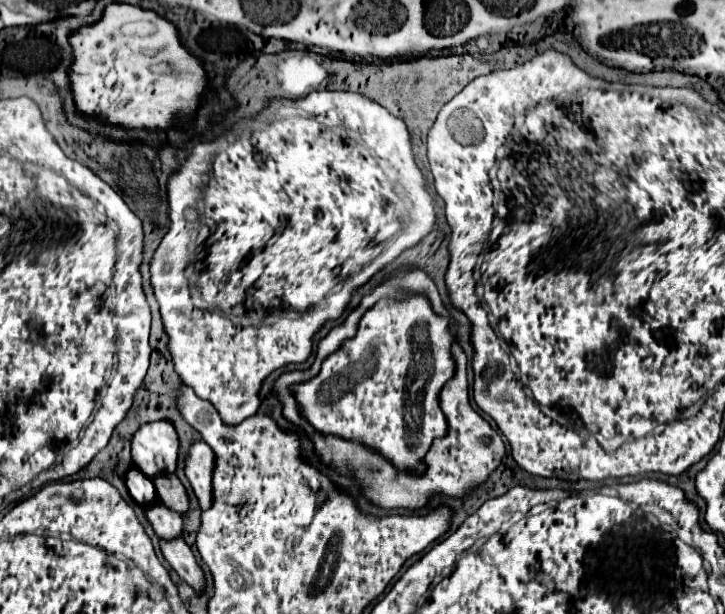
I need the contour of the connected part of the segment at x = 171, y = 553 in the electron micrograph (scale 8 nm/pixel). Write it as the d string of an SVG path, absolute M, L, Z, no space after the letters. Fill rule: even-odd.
M182 537L176 539L160 539L160 549L164 559L170 563L170 567L188 583L192 585L198 593L204 587L204 573L198 567L190 547L186 545L186 541Z

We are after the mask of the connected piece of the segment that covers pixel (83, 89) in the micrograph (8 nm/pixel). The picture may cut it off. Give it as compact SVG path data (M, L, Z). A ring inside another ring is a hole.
M110 3L96 25L82 27L70 37L70 47L74 49L70 79L74 95L78 97L78 109L88 115L100 115L112 125L166 129L176 123L176 117L188 121L194 115L198 99L206 89L206 71L202 63L196 57L188 55L180 45L176 27L158 17L154 11L144 11L136 5ZM148 23L154 25L152 33L148 33Z

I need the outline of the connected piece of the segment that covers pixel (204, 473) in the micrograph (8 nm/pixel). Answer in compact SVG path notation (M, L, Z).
M204 441L192 443L184 461L184 473L200 507L208 509L208 503L212 503L212 449Z

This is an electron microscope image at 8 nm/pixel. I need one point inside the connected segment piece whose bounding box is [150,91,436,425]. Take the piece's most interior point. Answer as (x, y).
(281, 244)

